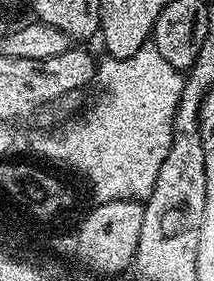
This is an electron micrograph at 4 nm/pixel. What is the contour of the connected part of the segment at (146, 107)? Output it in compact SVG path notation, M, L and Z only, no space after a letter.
M152 45L141 47L132 57L123 59L103 58L96 67L96 84L103 95L83 113L74 119L66 128L58 133L41 136L38 145L51 155L69 159L81 171L85 171L85 182L94 190L98 203L132 199L145 201L156 185L156 173L160 173L160 165L164 165L164 157L168 157L168 149L172 145L174 118L178 102L182 96L183 72L177 71Z

